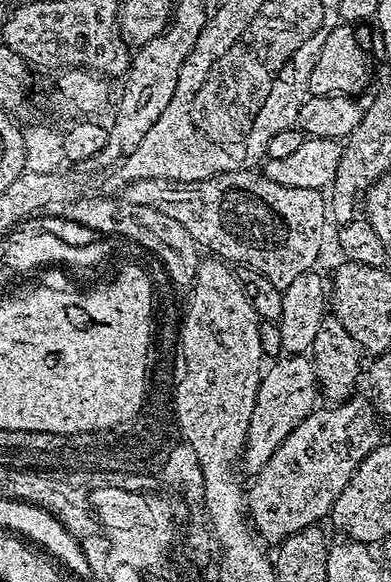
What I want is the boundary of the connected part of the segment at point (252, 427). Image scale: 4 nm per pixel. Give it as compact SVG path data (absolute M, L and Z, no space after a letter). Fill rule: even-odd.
M288 354L286 357L280 358L268 371L266 368L262 372L253 405L253 417L249 417L247 445L243 448L241 463L242 466L247 466L251 473L258 473L271 460L273 453L277 453L281 441L285 441L285 437L289 437L289 433L293 433L293 429L297 429L297 425L301 425L301 421L305 421L305 417L309 417L309 413L316 410L315 398L318 400L321 395L319 382L315 379L314 362L306 354Z

